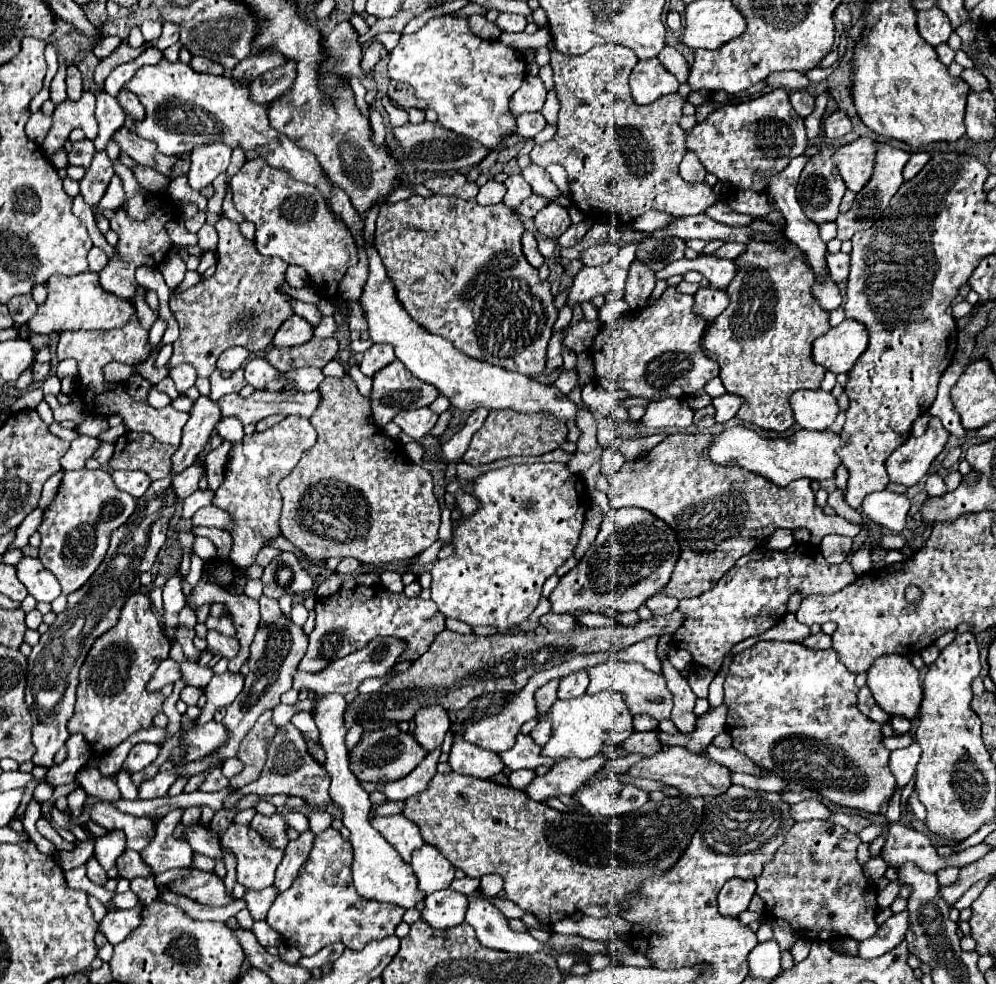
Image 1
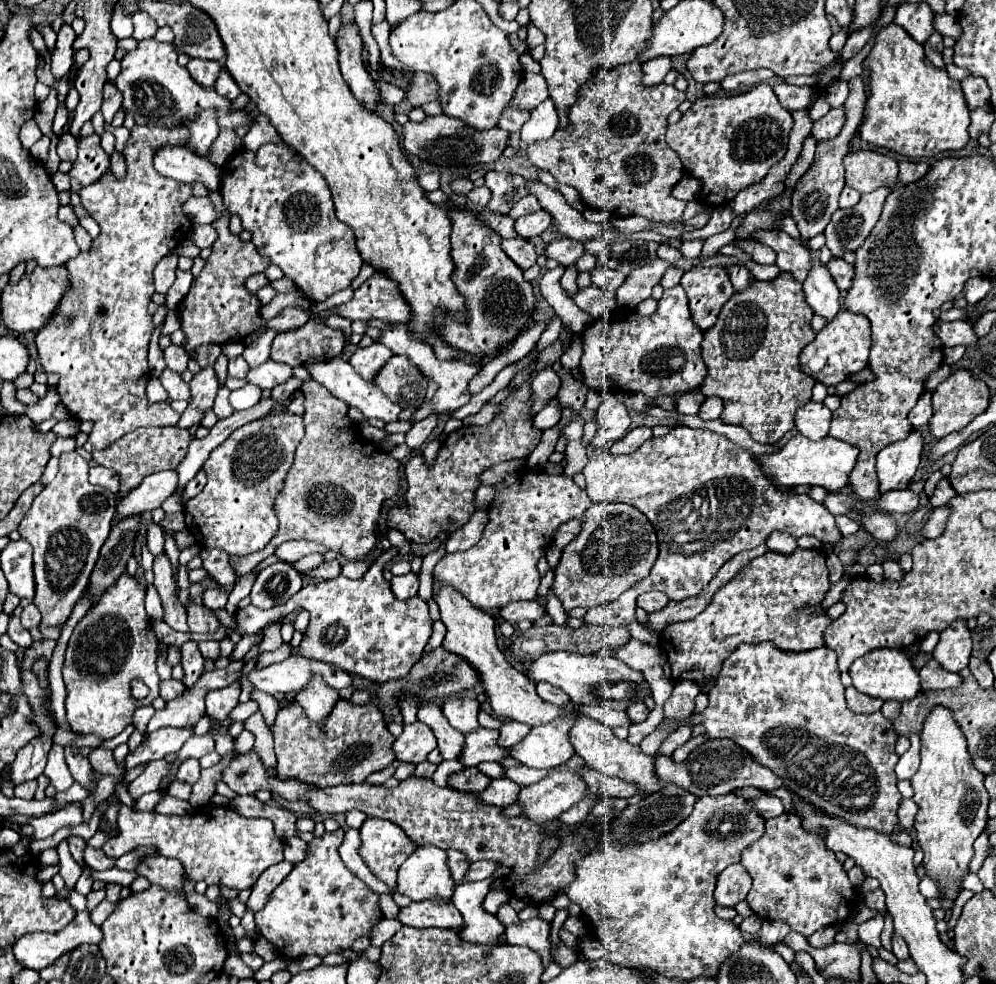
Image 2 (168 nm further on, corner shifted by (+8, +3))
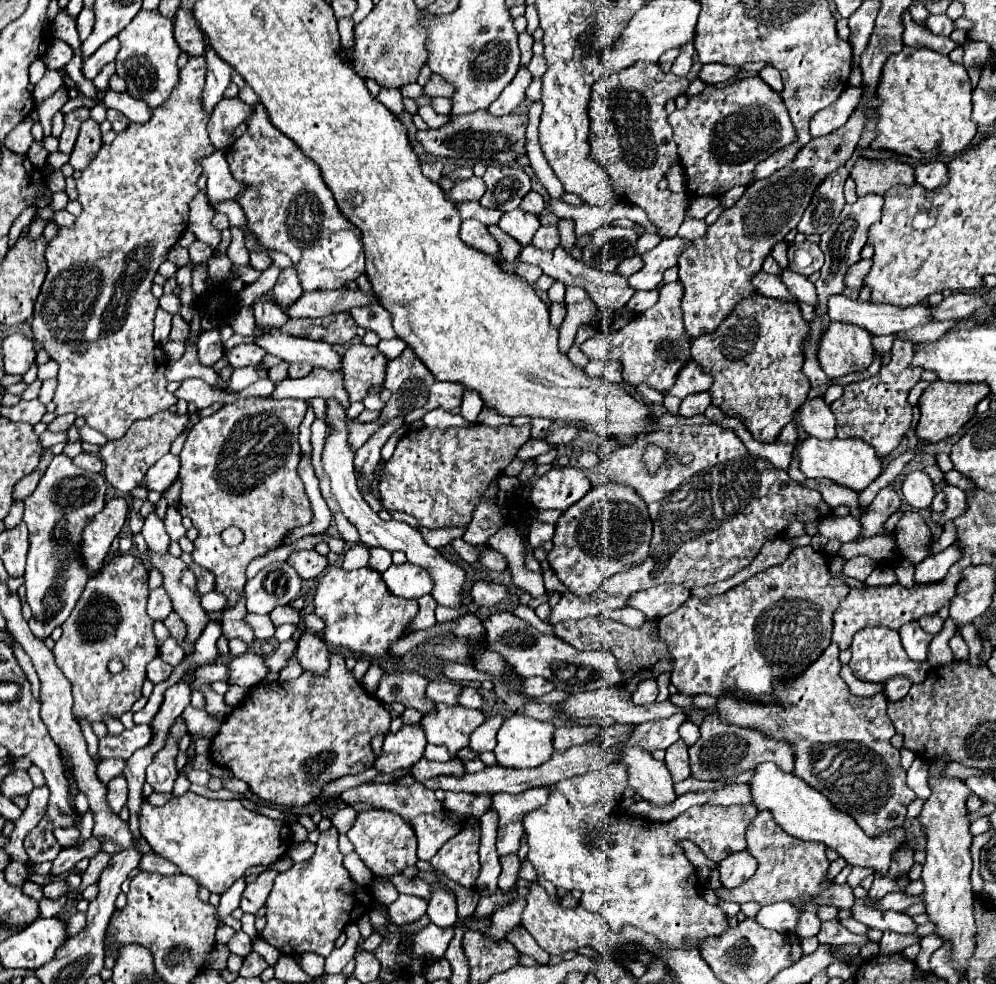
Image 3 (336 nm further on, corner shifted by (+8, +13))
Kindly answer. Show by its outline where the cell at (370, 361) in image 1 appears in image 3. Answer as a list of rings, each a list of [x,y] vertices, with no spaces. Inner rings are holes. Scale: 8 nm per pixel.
[[[351,346],[343,356],[345,392],[349,400],[361,402],[371,388],[381,386],[385,380],[385,368],[387,358],[375,346]]]

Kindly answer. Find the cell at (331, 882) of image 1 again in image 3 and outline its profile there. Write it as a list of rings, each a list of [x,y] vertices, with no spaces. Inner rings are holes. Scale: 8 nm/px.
[[[335,828],[321,832],[313,858],[293,864],[291,870],[275,878],[273,890],[267,898],[267,926],[263,928],[261,938],[281,954],[295,956],[301,952],[313,952],[323,958],[329,956],[343,928],[373,906],[371,894],[357,886],[343,868],[343,856],[337,852],[337,836]]]

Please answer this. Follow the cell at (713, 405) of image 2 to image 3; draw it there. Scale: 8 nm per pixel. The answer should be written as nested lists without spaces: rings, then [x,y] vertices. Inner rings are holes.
[[[707,392],[703,394],[691,394],[687,398],[681,400],[681,406],[679,406],[679,414],[681,416],[695,416],[695,414],[703,414],[705,408],[711,404],[709,400],[711,396]]]

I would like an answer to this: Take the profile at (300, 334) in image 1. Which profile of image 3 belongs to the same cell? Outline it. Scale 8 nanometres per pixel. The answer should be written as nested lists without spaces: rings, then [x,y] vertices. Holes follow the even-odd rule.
[[[293,266],[285,268],[273,288],[273,298],[281,308],[287,308],[287,304],[293,304],[299,296],[303,294],[299,278],[297,278],[297,270]]]

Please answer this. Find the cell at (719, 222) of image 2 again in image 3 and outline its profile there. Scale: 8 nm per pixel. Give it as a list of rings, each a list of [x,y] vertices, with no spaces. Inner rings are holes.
[[[735,186],[735,188],[731,188],[729,192],[726,192],[721,196],[721,204],[724,206],[724,208],[730,208],[741,198],[741,194],[745,192],[745,186]]]

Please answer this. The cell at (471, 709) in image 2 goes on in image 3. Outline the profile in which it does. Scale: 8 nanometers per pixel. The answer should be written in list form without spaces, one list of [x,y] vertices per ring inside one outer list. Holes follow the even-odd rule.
[[[429,682],[427,684],[427,696],[433,702],[445,702],[445,704],[457,704],[457,694],[461,686],[451,682]]]

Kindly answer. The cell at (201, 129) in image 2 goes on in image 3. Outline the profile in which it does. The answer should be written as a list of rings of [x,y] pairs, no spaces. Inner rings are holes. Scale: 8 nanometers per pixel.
[[[205,46],[205,60],[207,60],[207,84],[203,90],[203,104],[207,112],[213,112],[215,104],[223,98],[223,92],[231,82],[233,68],[225,60],[221,60],[211,46]]]

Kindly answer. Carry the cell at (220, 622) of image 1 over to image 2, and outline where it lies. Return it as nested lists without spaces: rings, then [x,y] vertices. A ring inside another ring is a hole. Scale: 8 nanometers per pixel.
[[[150,524],[147,529],[147,547],[149,551],[157,556],[164,552],[163,529],[157,524]]]

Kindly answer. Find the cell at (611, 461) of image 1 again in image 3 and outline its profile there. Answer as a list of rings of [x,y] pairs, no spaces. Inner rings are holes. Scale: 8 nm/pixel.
[[[607,360],[603,376],[609,378],[611,382],[623,382],[623,378],[621,378],[621,362],[619,360]]]

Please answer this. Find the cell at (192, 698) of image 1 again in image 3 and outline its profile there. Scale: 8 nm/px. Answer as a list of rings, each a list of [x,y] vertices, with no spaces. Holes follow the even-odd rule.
[[[155,658],[155,660],[151,660],[151,664],[147,664],[147,678],[153,684],[159,684],[159,682],[167,680],[171,672],[173,672],[173,666],[169,666],[167,662],[163,662],[161,658]]]

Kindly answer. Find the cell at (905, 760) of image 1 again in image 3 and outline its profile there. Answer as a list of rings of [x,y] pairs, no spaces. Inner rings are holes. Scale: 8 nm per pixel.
[[[917,756],[906,772],[906,783],[913,788],[913,792],[917,794],[917,798],[927,800],[927,796],[931,796],[931,788],[929,788],[929,765],[923,758]]]

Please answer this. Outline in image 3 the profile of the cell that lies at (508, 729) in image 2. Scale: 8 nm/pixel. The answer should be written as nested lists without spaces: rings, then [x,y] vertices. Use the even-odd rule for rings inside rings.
[[[503,716],[487,718],[477,730],[471,732],[471,736],[469,736],[469,748],[473,752],[477,752],[477,754],[493,750],[495,748],[495,736],[497,736],[499,724],[503,724]]]

